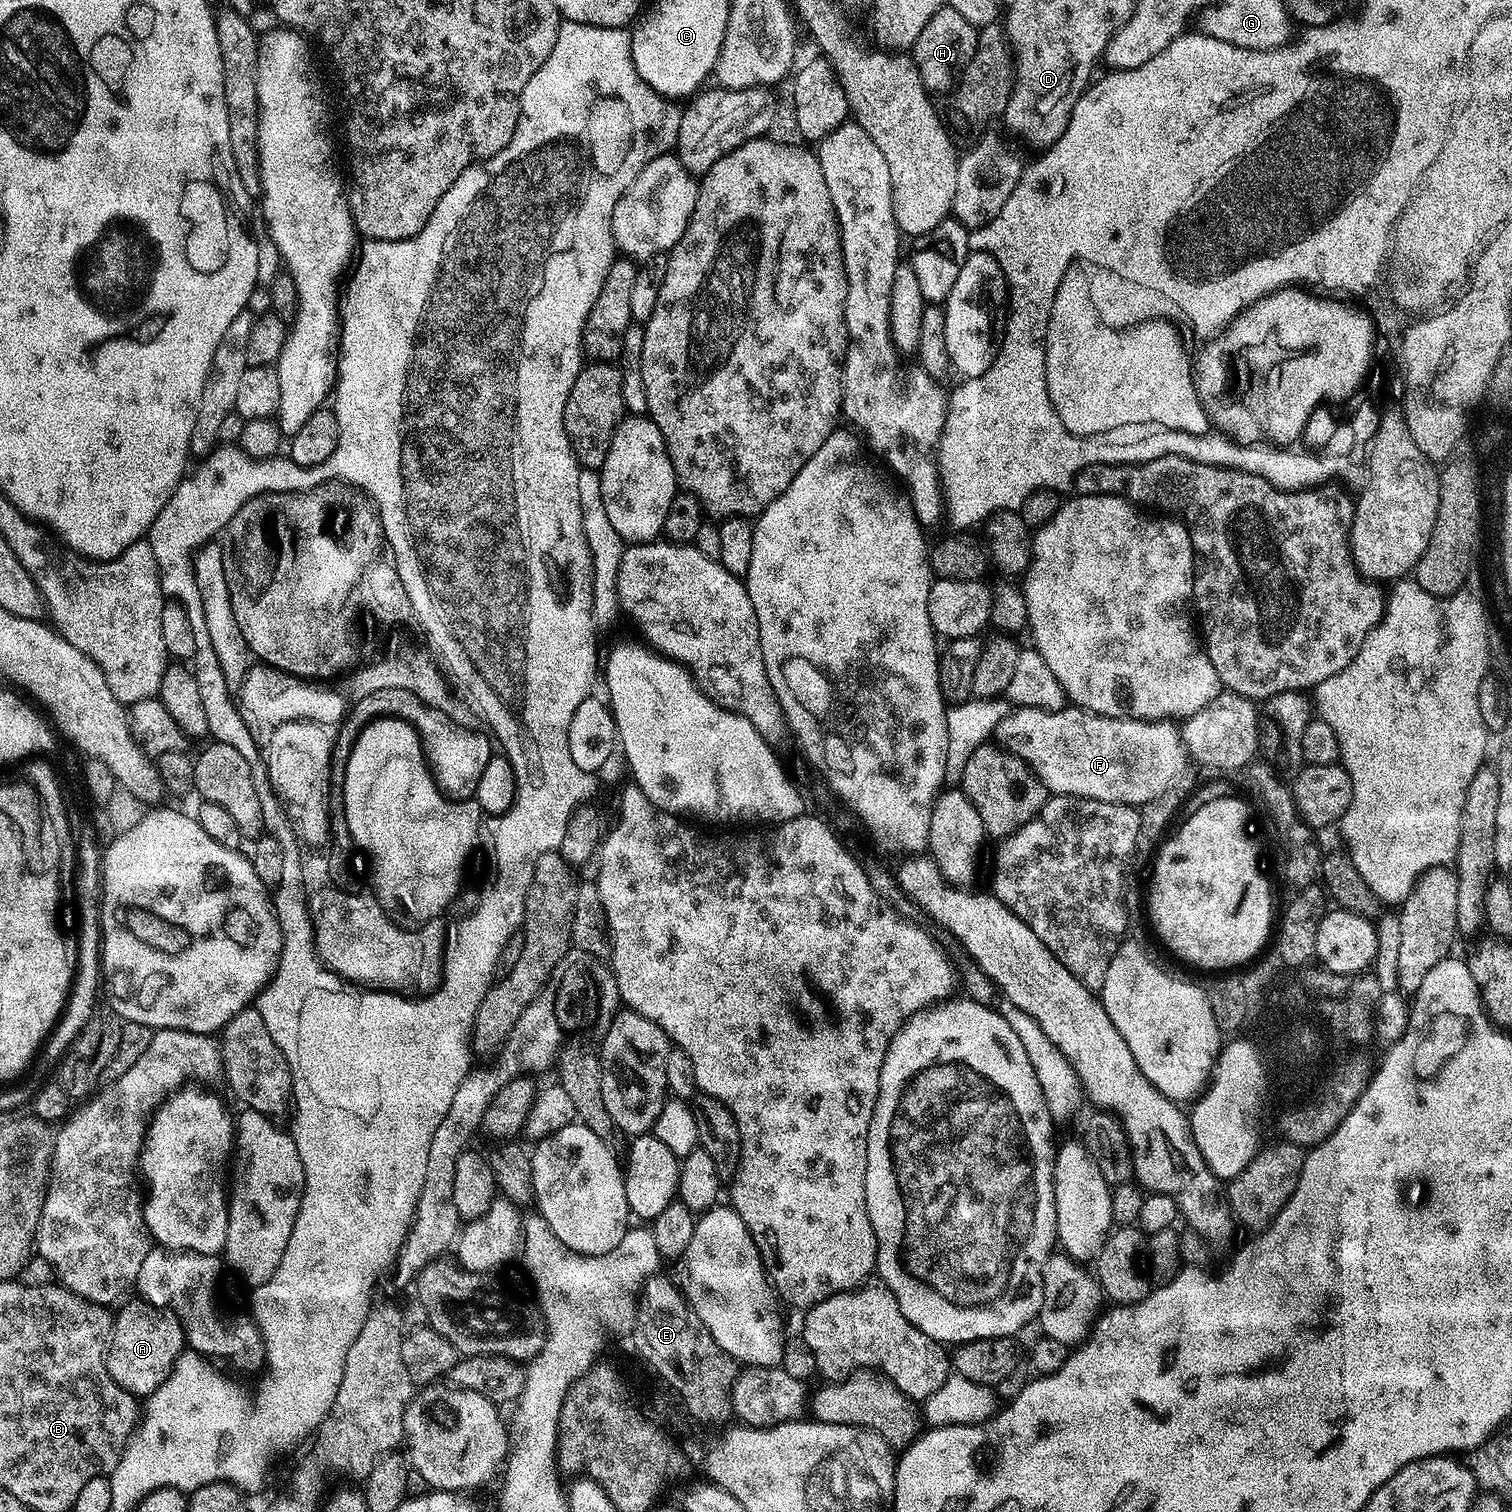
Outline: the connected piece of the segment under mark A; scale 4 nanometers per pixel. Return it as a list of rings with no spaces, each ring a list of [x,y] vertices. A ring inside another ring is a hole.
[[[143,1298],[135,1299],[120,1313],[117,1311],[112,1321],[112,1340],[108,1344],[108,1373],[110,1378],[114,1378],[114,1382],[118,1382],[118,1386],[131,1392],[133,1396],[147,1398],[172,1373],[176,1359],[185,1351],[186,1341],[184,1328],[173,1312],[169,1312],[167,1308],[155,1308]]]

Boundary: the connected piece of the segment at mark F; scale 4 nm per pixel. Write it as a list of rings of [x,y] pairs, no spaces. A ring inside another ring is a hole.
[[[1065,706],[1056,712],[1048,712],[1045,708],[1019,707],[1002,720],[994,736],[1031,765],[1049,793],[1081,796],[1083,800],[1143,806],[1158,798],[1158,794],[1162,794],[1162,790],[1166,790],[1166,786],[1170,786],[1170,782],[1174,782],[1174,778],[1185,772],[1190,764],[1181,725],[1171,719],[1131,720],[1129,716],[1103,716],[1075,706]]]

